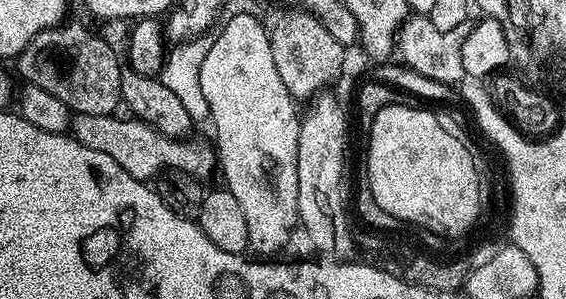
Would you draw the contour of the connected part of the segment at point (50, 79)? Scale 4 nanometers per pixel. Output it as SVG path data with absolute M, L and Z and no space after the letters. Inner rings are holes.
M66 20L34 34L21 47L18 56L18 70L26 77L25 81L44 88L44 92L56 96L56 100L64 100L66 107L74 114L113 114L116 104L122 101L120 74L123 65L119 51L117 54L100 35L93 34L81 21Z

